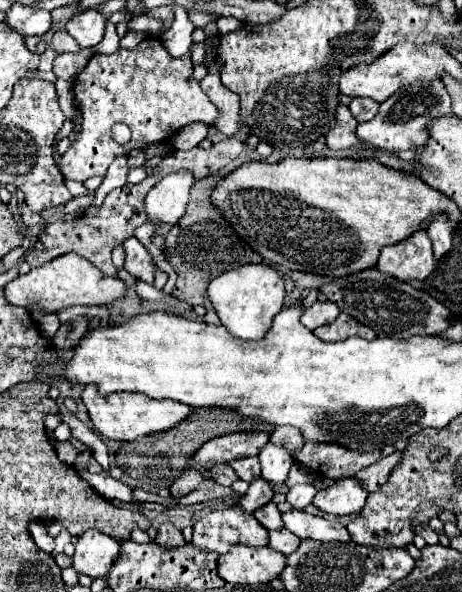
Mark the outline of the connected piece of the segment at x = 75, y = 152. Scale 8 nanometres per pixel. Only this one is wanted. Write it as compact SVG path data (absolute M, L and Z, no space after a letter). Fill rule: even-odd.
M156 36L144 38L132 50L118 50L110 56L94 54L74 82L76 104L82 112L82 130L72 146L60 156L58 168L64 178L84 182L94 176L104 176L114 158L126 156L132 148L168 140L182 126L192 122L214 124L220 112L192 76L192 66L190 54L172 58ZM116 122L132 130L130 144L120 146L112 140L110 130Z

